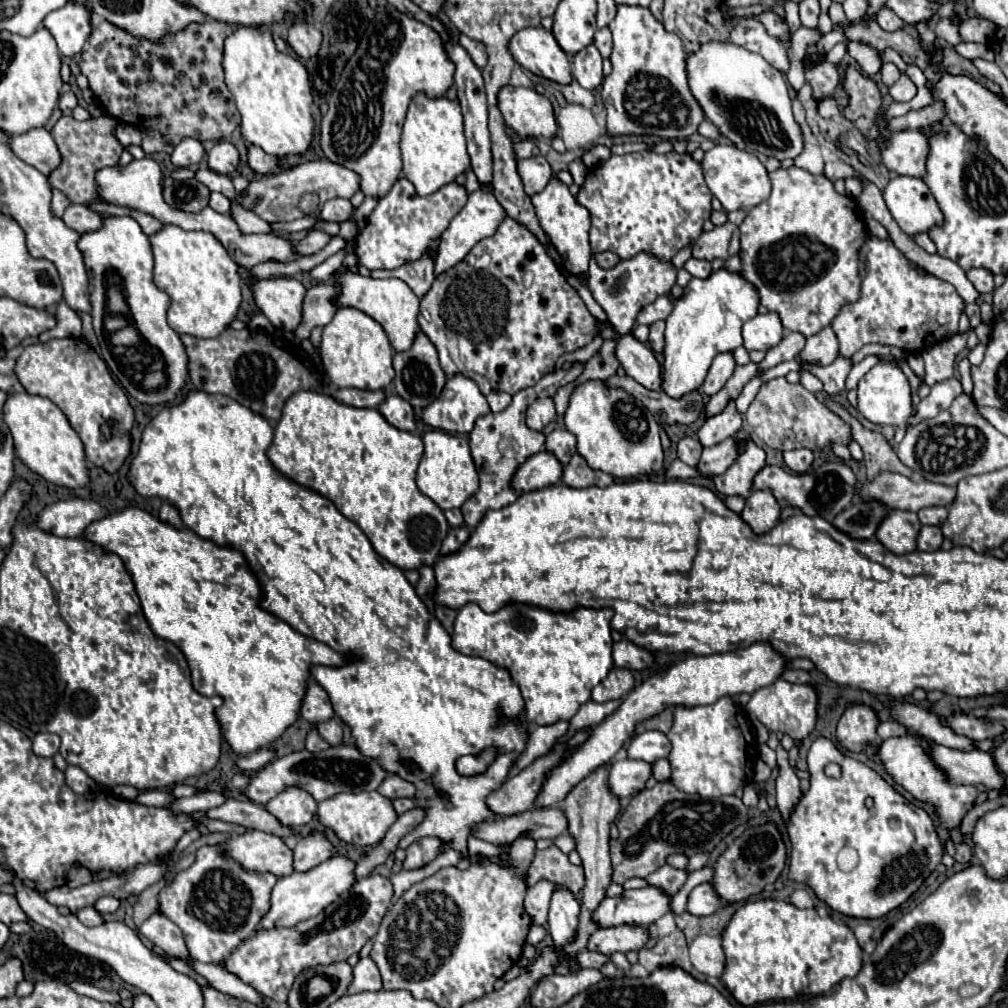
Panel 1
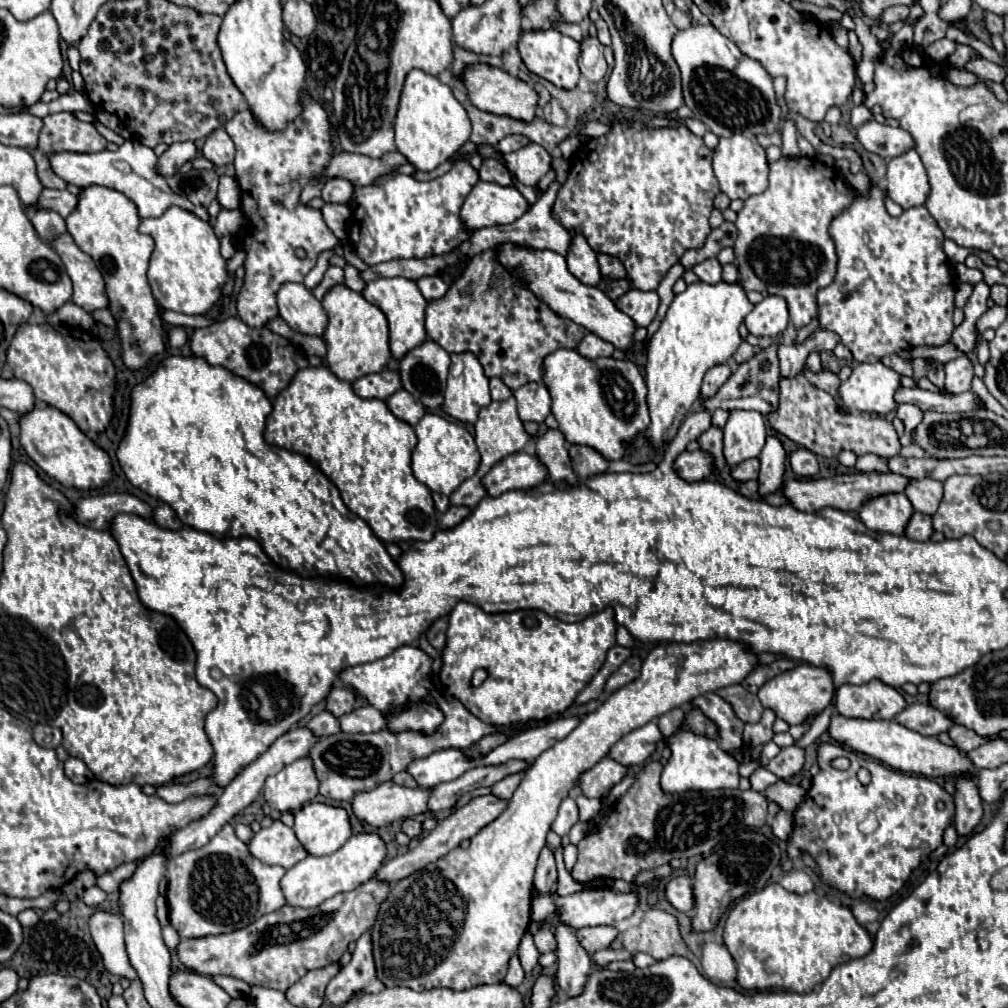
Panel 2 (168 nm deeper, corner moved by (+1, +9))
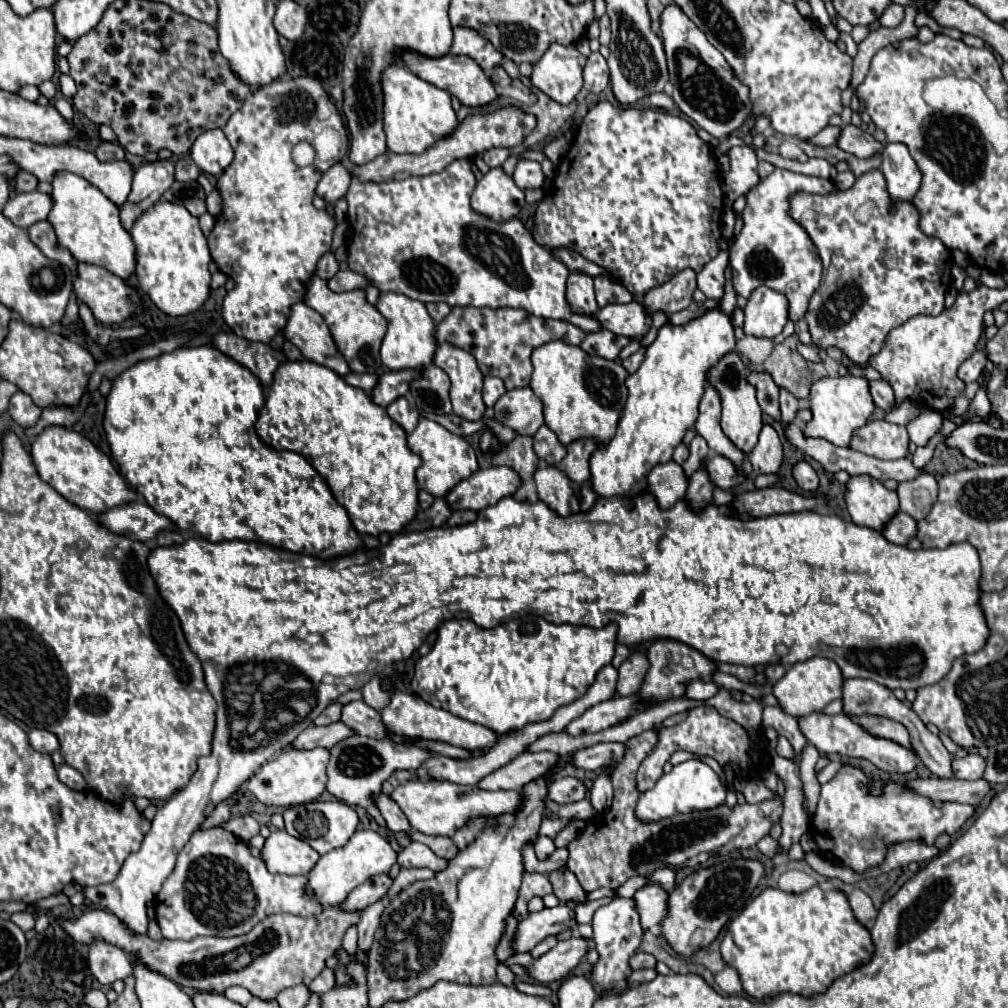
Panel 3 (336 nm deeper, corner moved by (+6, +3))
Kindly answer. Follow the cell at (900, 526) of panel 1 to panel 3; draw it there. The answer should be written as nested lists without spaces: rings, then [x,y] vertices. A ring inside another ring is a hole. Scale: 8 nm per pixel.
[[[867,474],[851,476],[845,490],[845,504],[853,522],[871,530],[881,530],[899,510],[897,494]]]

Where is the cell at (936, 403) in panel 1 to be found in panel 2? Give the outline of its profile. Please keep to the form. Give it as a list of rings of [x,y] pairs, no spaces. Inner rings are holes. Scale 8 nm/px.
[[[966,356],[950,360],[950,362],[946,362],[946,380],[944,380],[942,392],[946,392],[946,394],[966,392],[966,390],[970,390],[972,378],[974,378],[972,362]]]

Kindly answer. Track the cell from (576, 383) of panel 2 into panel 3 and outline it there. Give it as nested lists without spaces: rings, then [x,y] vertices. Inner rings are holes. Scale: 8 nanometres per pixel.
[[[551,340],[535,348],[531,354],[533,374],[531,390],[543,402],[545,424],[557,434],[561,444],[571,444],[579,438],[595,438],[599,444],[609,442],[615,436],[617,422],[627,402],[627,370],[611,360],[589,356],[579,346],[571,346],[563,340]]]

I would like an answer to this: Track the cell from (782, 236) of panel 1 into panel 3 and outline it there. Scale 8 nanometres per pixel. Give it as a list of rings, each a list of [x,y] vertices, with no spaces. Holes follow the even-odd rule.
[[[775,168],[771,176],[759,182],[755,190],[747,194],[747,206],[743,210],[743,228],[735,236],[729,246],[729,266],[731,266],[731,282],[737,294],[749,296],[759,284],[769,286],[777,292],[783,292],[789,300],[789,318],[801,320],[807,312],[807,300],[817,290],[823,274],[821,258],[807,236],[807,232],[789,216],[789,194],[793,192],[811,192],[811,194],[827,194],[833,190],[833,184],[823,178],[813,178],[805,174],[795,174],[783,168]]]

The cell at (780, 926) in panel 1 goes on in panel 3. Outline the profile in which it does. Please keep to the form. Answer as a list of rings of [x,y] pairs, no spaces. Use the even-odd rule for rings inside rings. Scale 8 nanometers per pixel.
[[[813,886],[801,894],[787,894],[779,888],[765,888],[735,920],[731,920],[721,942],[721,956],[725,964],[737,968],[743,990],[757,1000],[775,998],[783,992],[799,994],[803,998],[823,994],[827,992],[831,982],[835,982],[835,978],[841,978],[843,974],[859,968],[863,962],[869,962],[873,952],[875,944],[871,940],[871,934],[853,916],[847,896],[841,890],[825,892],[819,886]]]

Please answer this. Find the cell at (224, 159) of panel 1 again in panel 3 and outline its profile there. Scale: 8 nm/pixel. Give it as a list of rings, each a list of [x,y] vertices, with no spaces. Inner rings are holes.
[[[215,128],[199,134],[191,146],[191,160],[201,168],[201,172],[219,176],[233,160],[233,148],[223,130]]]

